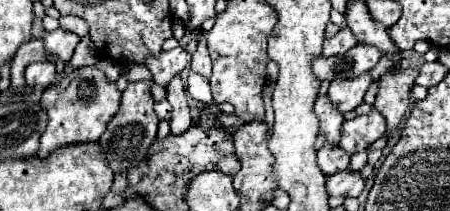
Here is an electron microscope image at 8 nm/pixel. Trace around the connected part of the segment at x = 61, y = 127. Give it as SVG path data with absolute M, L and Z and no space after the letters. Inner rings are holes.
M81 67L81 69L67 73L63 79L53 83L51 87L47 87L41 99L47 107L49 125L45 133L41 135L39 155L47 157L57 147L85 141L85 127L107 127L109 119L119 109L121 91L97 67Z

